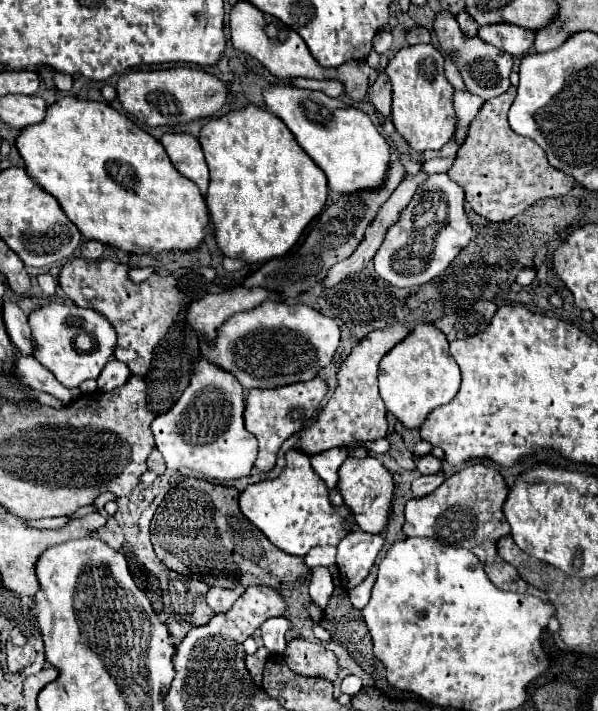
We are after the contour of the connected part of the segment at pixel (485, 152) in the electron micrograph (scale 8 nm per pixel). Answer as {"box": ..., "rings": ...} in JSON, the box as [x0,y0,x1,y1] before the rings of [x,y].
{"box":[447,87,575,221],"rings":[[[509,87],[503,95],[485,101],[477,119],[469,125],[469,135],[459,147],[453,167],[447,175],[465,189],[467,203],[473,211],[489,221],[509,221],[511,217],[527,211],[535,201],[547,197],[561,197],[575,187],[573,177],[553,169],[547,163],[543,149],[517,133],[507,123],[507,111],[515,99],[515,87]]]}

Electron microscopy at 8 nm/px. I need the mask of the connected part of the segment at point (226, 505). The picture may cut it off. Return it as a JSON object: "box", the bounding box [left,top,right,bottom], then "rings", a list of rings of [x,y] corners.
{"box":[151,477,309,587],"rings":[[[183,477],[175,487],[167,491],[161,505],[157,507],[151,519],[151,543],[157,551],[157,557],[171,569],[191,579],[203,581],[207,585],[219,587],[249,587],[249,585],[267,585],[267,587],[299,587],[307,575],[309,567],[303,557],[293,557],[277,549],[255,525],[251,525],[239,511],[237,505],[239,491],[235,487],[215,485],[205,479]]]}

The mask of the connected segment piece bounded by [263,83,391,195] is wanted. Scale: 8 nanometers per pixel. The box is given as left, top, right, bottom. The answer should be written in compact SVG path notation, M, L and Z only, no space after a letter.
M285 83L269 85L263 91L263 99L267 111L277 115L287 125L299 147L325 173L331 191L345 195L361 189L373 189L383 183L391 151L383 135L363 111L343 103L341 99L327 97L321 91L291 89Z

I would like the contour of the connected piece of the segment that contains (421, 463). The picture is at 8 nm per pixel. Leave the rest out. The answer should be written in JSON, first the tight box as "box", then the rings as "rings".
{"box":[417,455,441,475],"rings":[[[423,455],[417,461],[417,471],[421,475],[437,475],[441,471],[441,459],[437,459],[433,455]]]}

